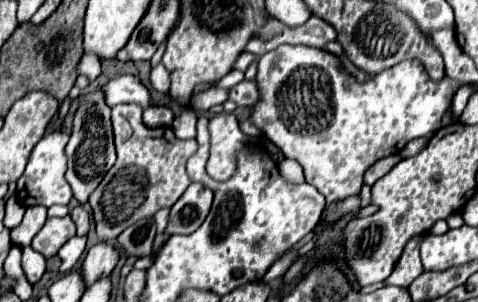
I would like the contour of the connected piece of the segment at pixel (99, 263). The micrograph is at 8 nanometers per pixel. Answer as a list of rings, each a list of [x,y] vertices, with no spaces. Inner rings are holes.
[[[96,243],[94,247],[90,247],[90,251],[84,259],[84,265],[82,265],[86,285],[92,285],[100,277],[108,277],[112,273],[112,269],[116,267],[118,259],[120,259],[120,255],[114,249],[114,245],[110,245],[110,243]]]

